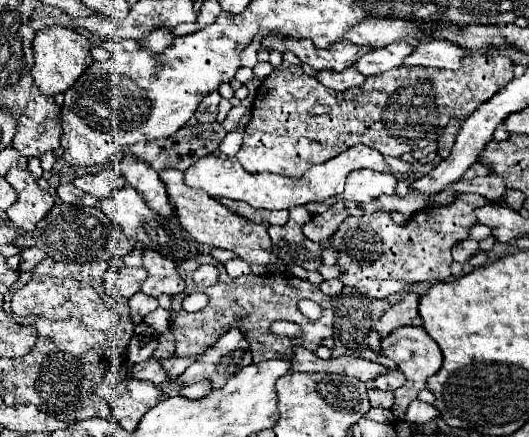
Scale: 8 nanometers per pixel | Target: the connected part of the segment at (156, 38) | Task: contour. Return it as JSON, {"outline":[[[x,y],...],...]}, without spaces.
{"outline":[[[166,28],[154,30],[142,40],[142,48],[148,48],[152,52],[162,52],[172,40],[174,40],[174,34],[170,30],[166,30]]]}

